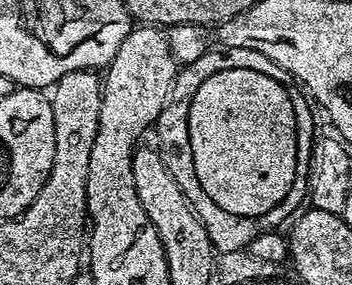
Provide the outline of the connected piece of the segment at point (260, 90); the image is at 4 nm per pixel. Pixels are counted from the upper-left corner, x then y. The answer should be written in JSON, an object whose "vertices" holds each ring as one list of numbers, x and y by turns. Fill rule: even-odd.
{"vertices":[[241,64,208,76,192,100,190,135,196,176,204,192,208,192,224,212,254,219,271,213,290,192,296,174,296,116,292,100,288,100,288,92,277,77,274,79,262,70,249,70]]}

